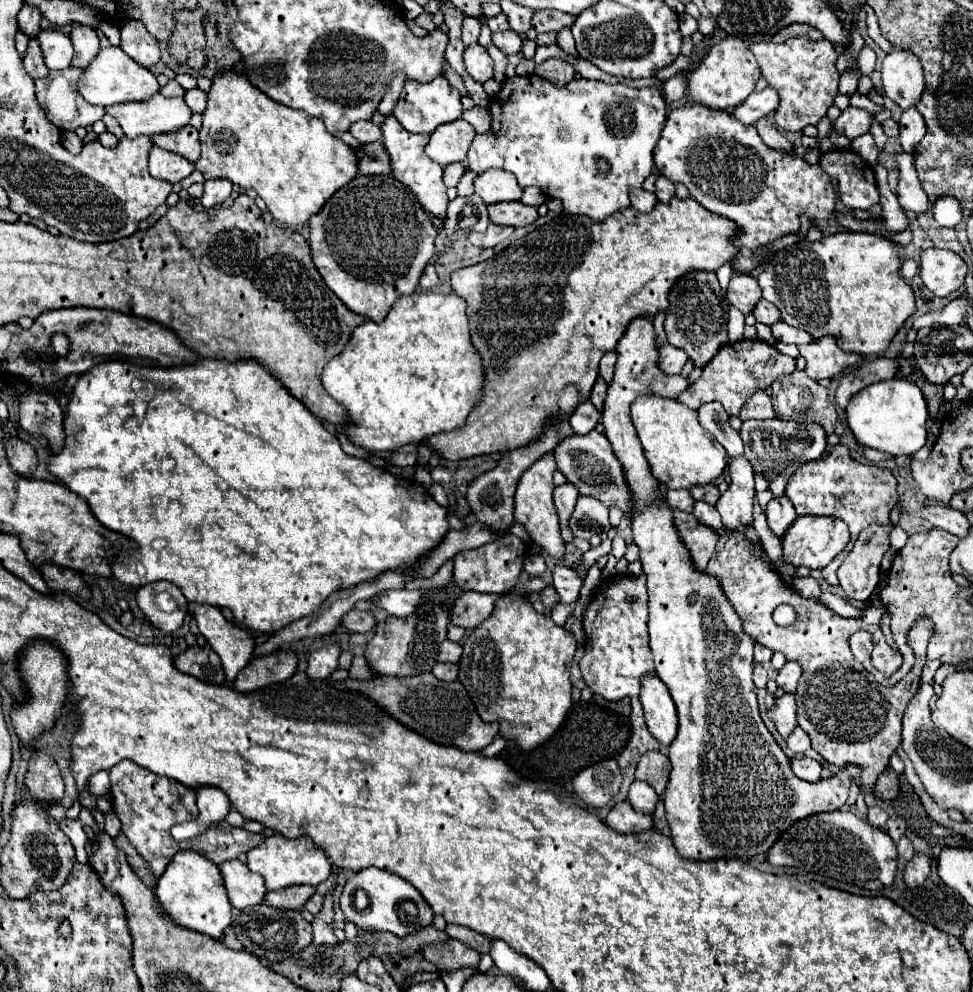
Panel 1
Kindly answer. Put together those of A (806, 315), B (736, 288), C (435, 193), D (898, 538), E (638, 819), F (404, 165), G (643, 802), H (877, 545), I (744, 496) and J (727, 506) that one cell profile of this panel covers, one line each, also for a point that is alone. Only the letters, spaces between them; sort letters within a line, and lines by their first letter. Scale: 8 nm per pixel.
A
B
C F
D
E
G
H
I J

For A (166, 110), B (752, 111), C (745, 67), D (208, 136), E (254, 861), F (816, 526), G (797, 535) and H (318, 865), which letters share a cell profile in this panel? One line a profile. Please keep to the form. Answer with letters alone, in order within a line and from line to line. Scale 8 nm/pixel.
A
B
C
D
E H
F G

